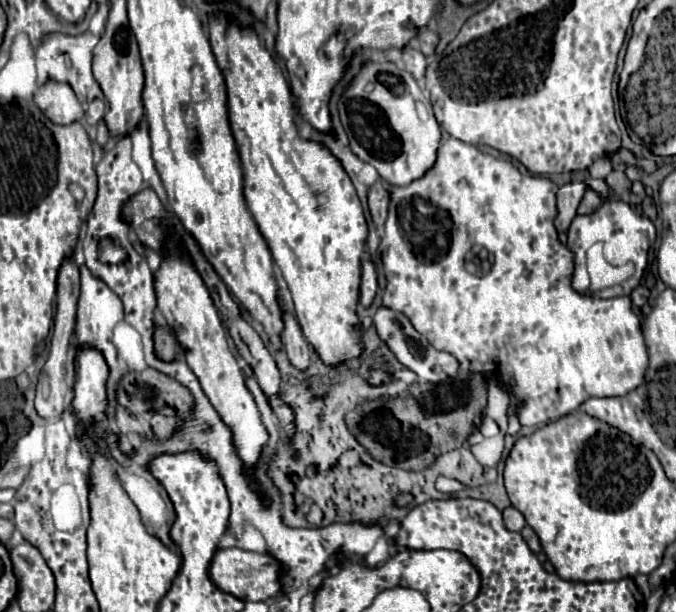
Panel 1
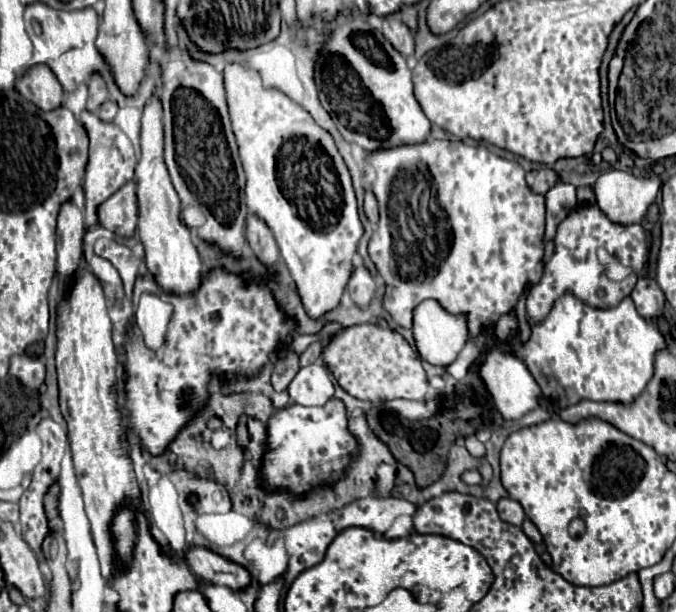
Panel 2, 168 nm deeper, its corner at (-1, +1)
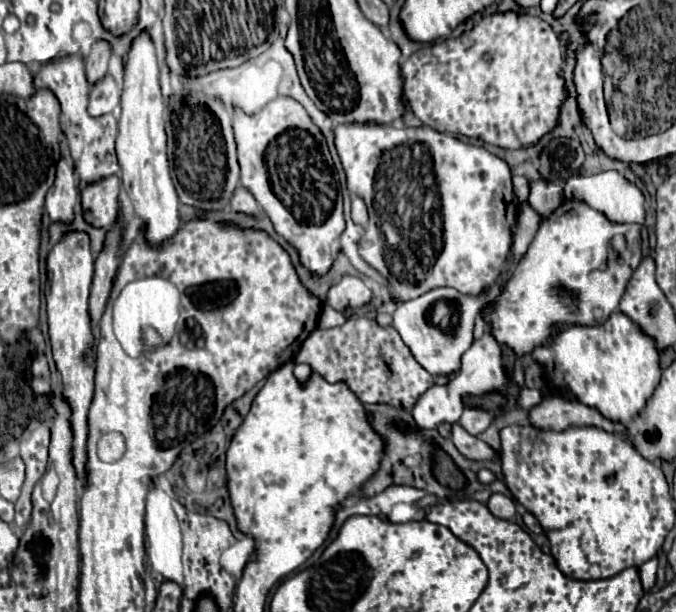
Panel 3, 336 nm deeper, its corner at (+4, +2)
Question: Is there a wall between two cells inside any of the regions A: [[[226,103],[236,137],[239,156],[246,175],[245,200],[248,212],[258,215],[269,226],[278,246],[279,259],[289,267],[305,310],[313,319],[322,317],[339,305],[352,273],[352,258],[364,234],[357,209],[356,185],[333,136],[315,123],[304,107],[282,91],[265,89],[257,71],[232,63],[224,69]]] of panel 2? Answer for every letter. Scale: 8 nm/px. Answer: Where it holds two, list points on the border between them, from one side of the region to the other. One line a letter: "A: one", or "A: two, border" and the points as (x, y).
A: one

